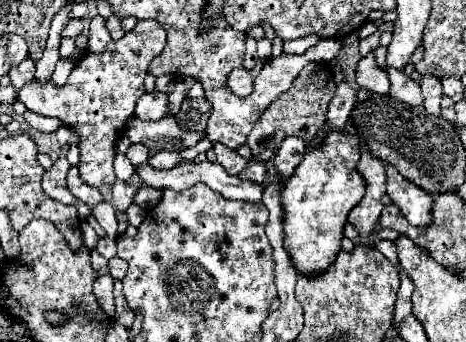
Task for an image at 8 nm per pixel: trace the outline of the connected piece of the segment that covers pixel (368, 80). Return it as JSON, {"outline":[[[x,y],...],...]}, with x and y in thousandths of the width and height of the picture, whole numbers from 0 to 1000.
{"outline":[[[798,152],[773,175],[773,187],[764,199],[764,240],[773,257],[803,263],[803,269],[833,269],[833,257],[837,257],[833,216],[824,199],[815,199],[807,187],[807,170]]]}

